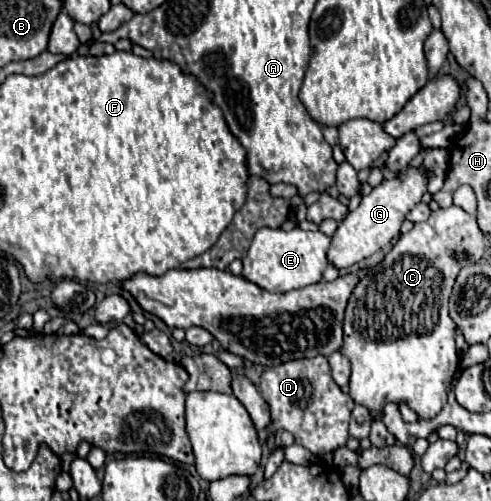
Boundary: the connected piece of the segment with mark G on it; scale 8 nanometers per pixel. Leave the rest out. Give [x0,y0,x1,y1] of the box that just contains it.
[328,166,432,268]

